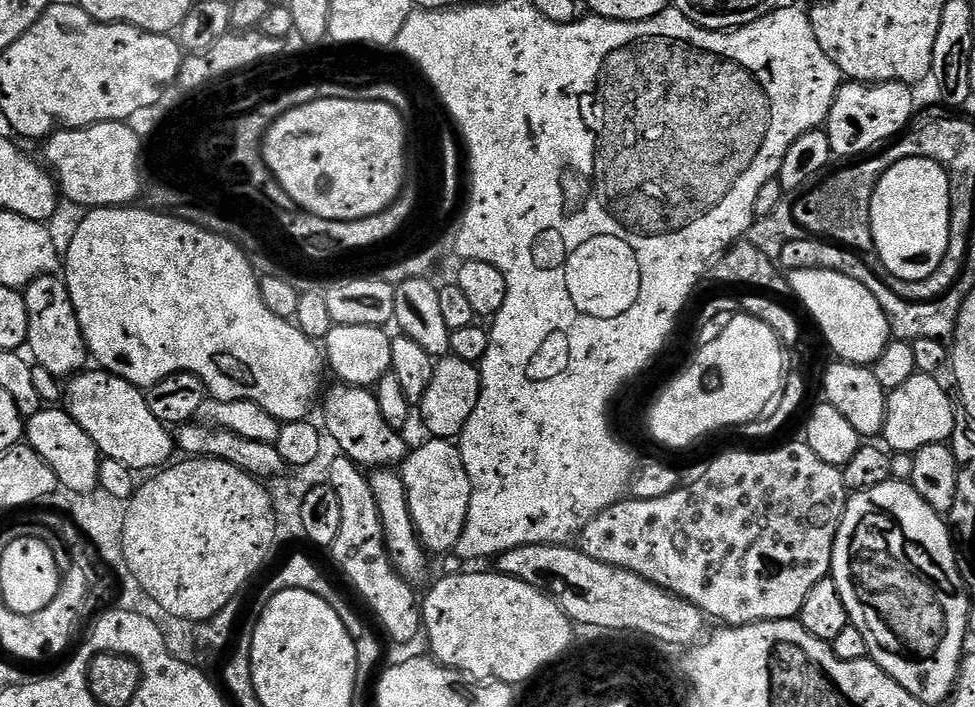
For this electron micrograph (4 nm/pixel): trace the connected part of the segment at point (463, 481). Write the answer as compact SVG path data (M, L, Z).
M435 438L425 439L425 444L420 444L409 451L408 456L404 459L402 465L402 475L404 477L404 489L406 490L406 502L410 506L410 518L414 522L416 532L420 536L420 541L424 543L425 549L429 553L435 554L435 552L448 552L451 553L456 547L458 538L462 538L462 530L466 526L466 514L470 510L470 474L466 474L466 466L462 462L462 454L459 447L452 440L438 440Z

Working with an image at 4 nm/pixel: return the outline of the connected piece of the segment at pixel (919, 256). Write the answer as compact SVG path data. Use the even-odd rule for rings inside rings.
M915 156L890 166L874 190L868 213L874 252L890 276L914 283L934 274L946 254L952 225L950 186L942 165Z

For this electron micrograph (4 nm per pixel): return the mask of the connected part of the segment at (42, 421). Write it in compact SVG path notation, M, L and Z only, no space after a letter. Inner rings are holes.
M60 406L41 407L38 414L27 417L26 443L48 463L50 470L54 470L56 483L63 491L90 494L99 489L98 470L102 459L101 454L96 449L90 434L86 434L82 426L78 426L71 412Z

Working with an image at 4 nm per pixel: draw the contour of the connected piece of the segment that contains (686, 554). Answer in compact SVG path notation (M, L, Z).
M806 442L800 444L784 444L773 452L724 452L693 484L685 483L674 489L666 498L650 498L637 500L625 498L614 506L602 510L583 530L578 533L578 547L590 558L598 562L606 562L615 568L638 574L651 584L665 588L673 596L688 600L701 613L704 612L721 625L757 624L763 620L795 620L800 615L806 602L806 594L818 586L832 571L832 547L838 534L840 519L844 517L844 507L848 505L849 491L844 486L844 473L837 465L822 462L814 450Z

